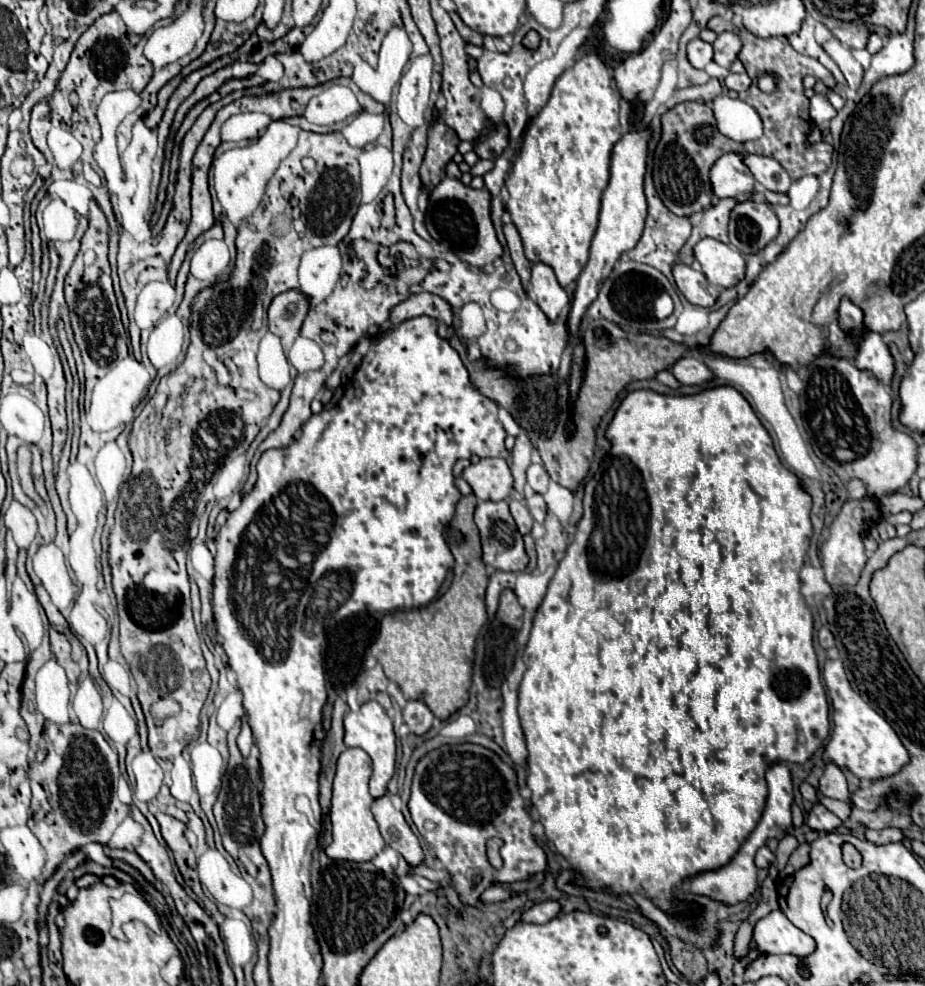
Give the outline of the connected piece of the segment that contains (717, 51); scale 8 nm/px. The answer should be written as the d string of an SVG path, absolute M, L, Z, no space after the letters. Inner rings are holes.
M720 33L716 37L716 41L712 43L714 47L714 61L724 67L724 69L730 69L732 61L738 57L738 51L740 51L740 37L736 33Z

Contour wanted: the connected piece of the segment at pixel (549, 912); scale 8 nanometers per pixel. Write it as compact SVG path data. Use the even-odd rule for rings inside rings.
M544 901L538 905L532 905L528 911L522 913L522 921L526 923L548 923L560 913L560 905L556 901Z

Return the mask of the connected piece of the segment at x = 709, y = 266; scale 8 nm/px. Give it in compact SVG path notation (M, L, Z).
M702 239L694 247L694 253L708 283L718 291L736 287L746 275L746 261L732 245L724 245L716 239Z

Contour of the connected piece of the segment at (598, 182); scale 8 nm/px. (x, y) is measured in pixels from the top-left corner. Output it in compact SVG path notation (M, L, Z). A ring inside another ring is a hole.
M588 53L578 59L574 69L568 69L556 81L540 115L530 121L520 155L516 157L512 173L506 179L506 209L522 237L528 261L546 263L552 267L558 283L564 289L578 279L588 261L588 247L598 225L602 191L610 181L612 149L620 139L620 103L616 99L616 91L610 87L610 77L610 67L596 53Z

